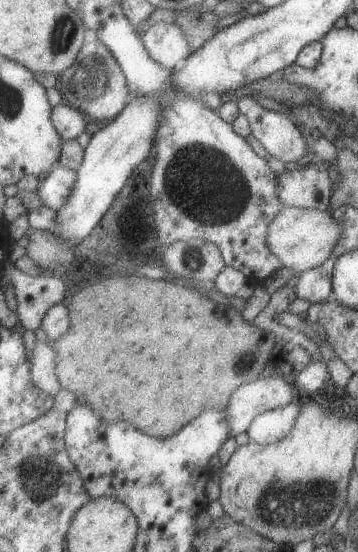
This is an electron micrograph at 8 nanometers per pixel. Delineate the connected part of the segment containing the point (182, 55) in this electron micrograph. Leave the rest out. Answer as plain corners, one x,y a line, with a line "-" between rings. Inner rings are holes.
155,22
143,35
151,56
174,71
195,52
187,32
179,23

